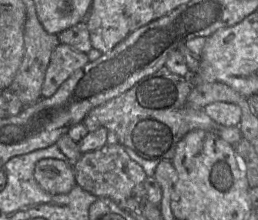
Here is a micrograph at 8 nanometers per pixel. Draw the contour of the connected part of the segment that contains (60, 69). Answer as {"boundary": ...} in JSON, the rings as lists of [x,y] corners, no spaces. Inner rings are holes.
{"boundary":[[[60,43],[51,55],[41,90],[41,97],[49,98],[54,95],[63,82],[89,62],[88,54]]]}

